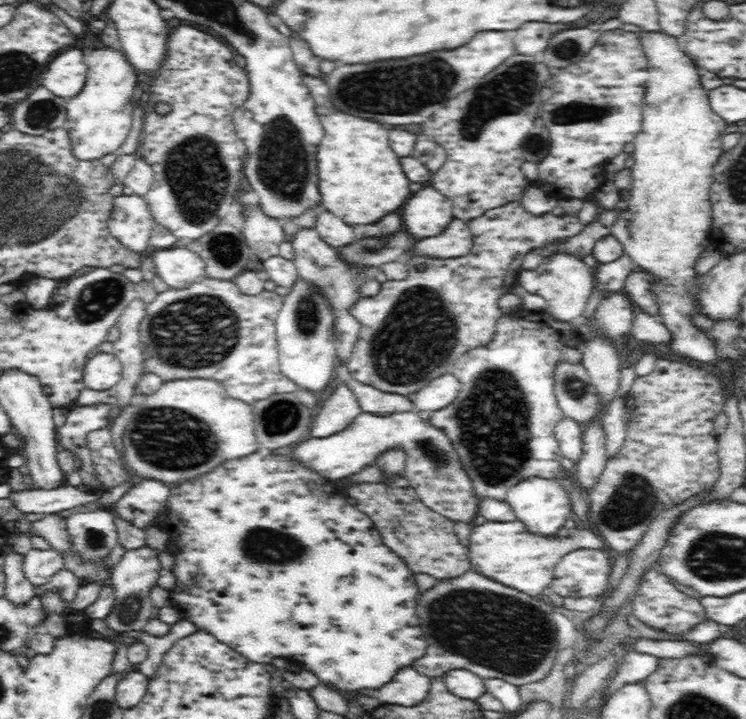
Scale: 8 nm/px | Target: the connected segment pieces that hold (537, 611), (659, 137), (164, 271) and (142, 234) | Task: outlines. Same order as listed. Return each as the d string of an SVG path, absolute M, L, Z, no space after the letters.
M469 569L457 578L439 581L434 588L425 590L417 602L417 616L428 649L426 655L416 660L412 667L423 675L441 676L452 669L464 669L484 679L502 679L510 684L522 686L547 678L556 663L557 632L556 624L552 620L555 606L547 599L540 600L524 595Z
M637 30L637 34L640 36L640 44L644 46L644 52L648 52L647 66L654 68L654 70L662 70L662 72L656 72L656 74L654 74L654 82L651 82L652 86L646 90L646 96L644 96L643 102L644 106L641 108L642 113L644 113L641 122L641 131L637 132L637 135L633 140L634 152L631 154L631 158L634 158L634 166L632 166L631 169L634 170L634 174L632 174L630 198L627 198L626 200L628 205L628 218L624 218L624 220L628 220L628 222L624 222L624 224L612 224L612 232L616 232L616 228L620 228L620 232L616 232L616 237L619 239L625 254L633 260L634 264L642 266L646 274L651 272L651 274L655 274L656 276L656 284L652 284L652 291L655 291L656 302L660 302L660 318L662 318L664 326L674 334L674 342L670 344L672 354L676 354L678 358L694 360L694 362L716 364L717 349L714 348L714 344L712 344L712 338L706 332L700 332L700 330L692 324L692 320L690 320L688 314L698 312L698 306L696 306L694 298L690 296L690 294L694 294L694 292L698 290L698 282L700 281L700 278L696 280L696 260L699 260L700 254L702 254L704 248L706 248L715 237L713 232L713 210L712 206L710 206L710 186L712 186L712 172L715 170L714 164L718 162L720 154L724 154L722 150L722 140L720 140L720 138L724 136L727 123L724 119L720 118L718 114L714 114L714 112L710 110L710 104L708 104L708 100L710 100L710 91L706 91L706 89L702 87L700 71L695 67L695 63L692 63L692 60L685 55L683 50L681 50L678 37L663 34L661 31L648 32L647 30Z
M182 244L176 248L159 249L151 257L155 273L170 288L188 288L194 281L207 276L205 260L193 250L186 250Z
M123 194L113 198L108 229L110 235L124 246L134 252L144 252L155 227L155 220L143 196Z

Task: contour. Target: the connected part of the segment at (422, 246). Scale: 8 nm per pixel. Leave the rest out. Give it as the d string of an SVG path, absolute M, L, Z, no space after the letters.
M454 218L450 222L450 226L446 228L446 232L442 232L440 236L434 236L434 238L418 240L416 246L412 246L408 250L408 254L409 256L426 255L440 258L459 257L470 252L472 244L473 235L467 222Z

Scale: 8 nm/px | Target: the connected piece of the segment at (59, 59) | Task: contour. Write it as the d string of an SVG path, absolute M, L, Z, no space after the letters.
M78 48L60 52L43 72L42 85L56 97L66 100L76 97L87 79L88 67L83 60L84 54Z

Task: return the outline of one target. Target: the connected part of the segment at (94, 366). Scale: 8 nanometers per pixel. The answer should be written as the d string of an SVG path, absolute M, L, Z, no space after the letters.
M98 352L88 357L84 365L85 386L92 390L104 390L112 388L123 379L123 366L119 358L112 352Z

